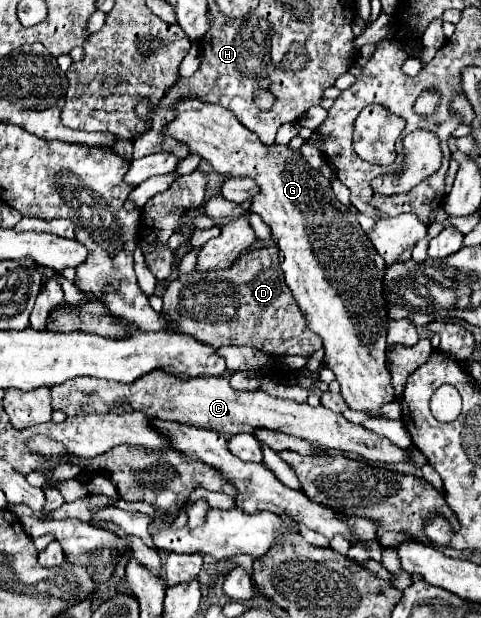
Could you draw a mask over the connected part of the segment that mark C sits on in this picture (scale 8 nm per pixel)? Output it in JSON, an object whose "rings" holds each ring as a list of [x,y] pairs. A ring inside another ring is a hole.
{"rings":[[[163,368],[149,372],[147,376],[135,380],[135,384],[115,384],[107,380],[69,380],[51,388],[51,404],[53,410],[61,410],[67,416],[77,414],[123,414],[141,410],[147,416],[159,420],[173,420],[195,424],[207,430],[223,432],[223,434],[239,434],[253,432],[255,428],[275,428],[285,434],[309,440],[319,448],[327,450],[347,450],[355,452],[371,462],[401,462],[409,460],[411,452],[395,446],[389,438],[367,430],[361,424],[353,424],[343,414],[335,414],[325,406],[309,406],[297,404],[285,398],[273,398],[261,390],[235,390],[231,388],[227,378],[215,376],[197,376],[197,378],[179,378],[171,376]]]}

